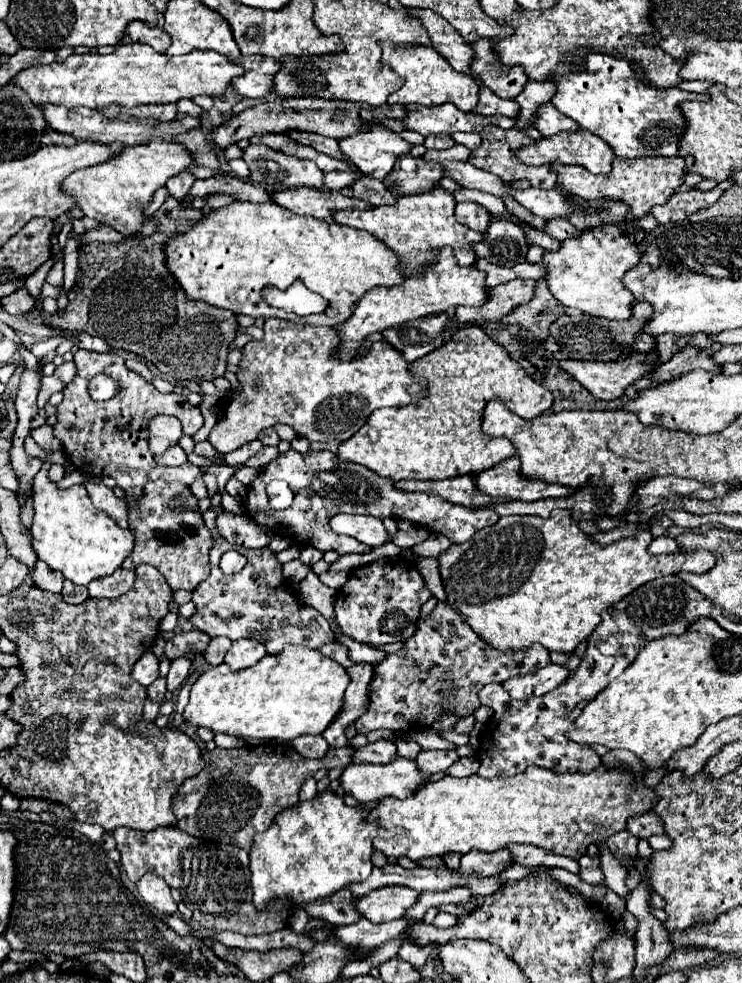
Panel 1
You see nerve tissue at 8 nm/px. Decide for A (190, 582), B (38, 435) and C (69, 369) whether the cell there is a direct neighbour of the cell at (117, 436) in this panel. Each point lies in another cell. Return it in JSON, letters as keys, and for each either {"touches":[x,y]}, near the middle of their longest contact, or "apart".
{"A":{"touches":[154,480]},"B":{"touches":[57,438]},"C":{"touches":[75,373]}}

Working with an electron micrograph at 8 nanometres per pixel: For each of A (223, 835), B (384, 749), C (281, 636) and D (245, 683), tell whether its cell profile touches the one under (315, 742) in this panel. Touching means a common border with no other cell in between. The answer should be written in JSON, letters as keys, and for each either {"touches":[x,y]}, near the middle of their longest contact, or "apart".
{"A":{"touches":[305,756]},"B":"apart","C":"apart","D":{"touches":[305,733]}}

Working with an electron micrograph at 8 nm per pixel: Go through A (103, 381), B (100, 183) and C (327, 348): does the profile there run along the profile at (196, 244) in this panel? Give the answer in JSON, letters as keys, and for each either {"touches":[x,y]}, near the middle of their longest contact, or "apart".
{"A":"apart","B":"apart","C":{"touches":[301,323]}}

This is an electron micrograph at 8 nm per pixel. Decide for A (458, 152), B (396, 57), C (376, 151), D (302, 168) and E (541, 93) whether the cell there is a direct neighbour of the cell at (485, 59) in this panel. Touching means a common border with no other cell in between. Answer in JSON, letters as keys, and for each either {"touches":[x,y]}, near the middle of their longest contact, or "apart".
{"A":"apart","B":{"touches":[475,78]},"C":"apart","D":"apart","E":{"touches":[523,89]}}

